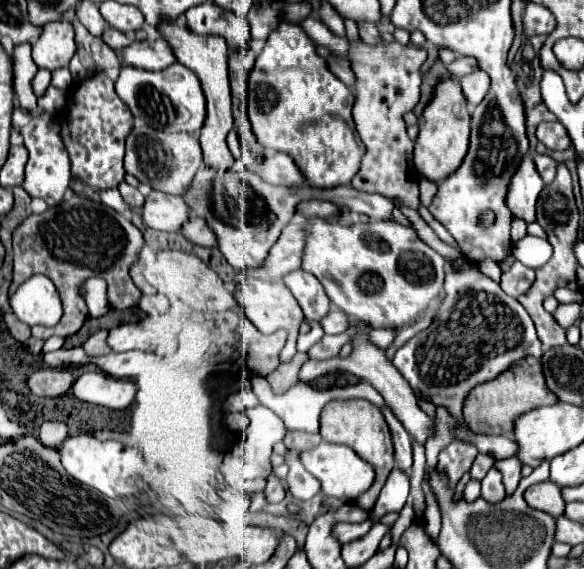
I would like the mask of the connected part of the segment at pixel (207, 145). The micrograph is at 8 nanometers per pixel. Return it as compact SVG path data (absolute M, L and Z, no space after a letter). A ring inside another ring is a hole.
M163 18L163 22L159 22L157 30L161 32L163 40L167 40L167 44L171 46L177 62L181 62L189 70L193 70L201 82L201 88L203 88L203 94L207 100L207 118L205 118L205 124L203 124L201 136L199 136L205 166L211 166L211 170L233 170L235 158L225 140L229 130L233 128L233 96L231 96L231 82L229 82L229 68L227 68L227 60L229 60L227 42L223 42L223 38L219 38L219 36L203 38L201 34L187 30L185 24L177 26L175 22L171 22L171 18Z

